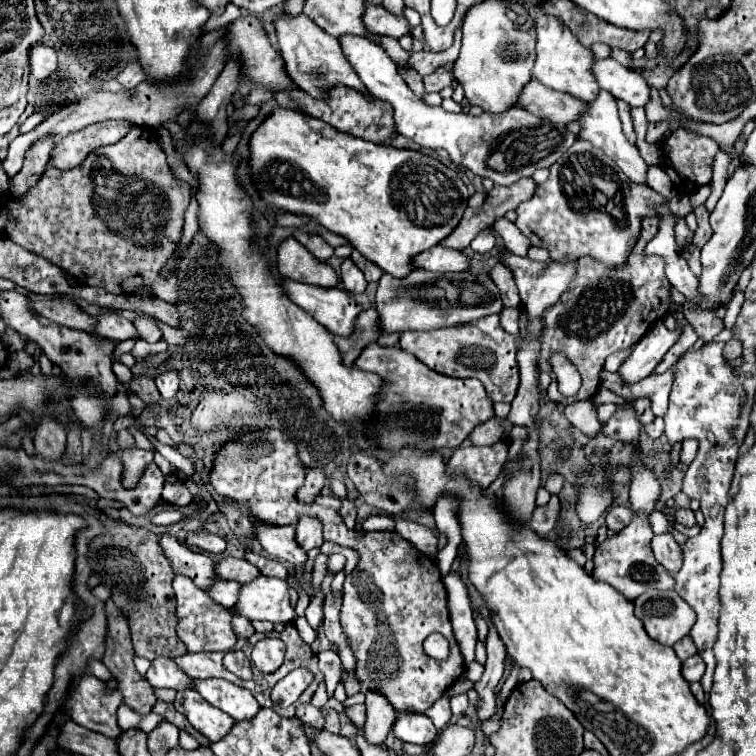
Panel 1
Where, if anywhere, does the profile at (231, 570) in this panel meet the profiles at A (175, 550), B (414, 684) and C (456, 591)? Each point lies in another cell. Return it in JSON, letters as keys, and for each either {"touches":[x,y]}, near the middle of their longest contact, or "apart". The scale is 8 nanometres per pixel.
{"A":{"touches":[214,570]},"B":"apart","C":"apart"}

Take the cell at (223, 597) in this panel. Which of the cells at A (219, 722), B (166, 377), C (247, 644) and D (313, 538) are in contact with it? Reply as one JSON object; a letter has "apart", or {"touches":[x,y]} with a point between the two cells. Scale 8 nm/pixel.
{"A":"apart","B":"apart","C":"apart","D":"apart"}

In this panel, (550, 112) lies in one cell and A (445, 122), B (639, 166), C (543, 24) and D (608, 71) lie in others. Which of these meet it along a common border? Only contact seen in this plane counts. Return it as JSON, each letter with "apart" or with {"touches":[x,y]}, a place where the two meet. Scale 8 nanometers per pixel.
{"A":{"touches":[538,116]},"B":{"touches":[582,112]},"C":{"touches":[559,91]},"D":"apart"}

